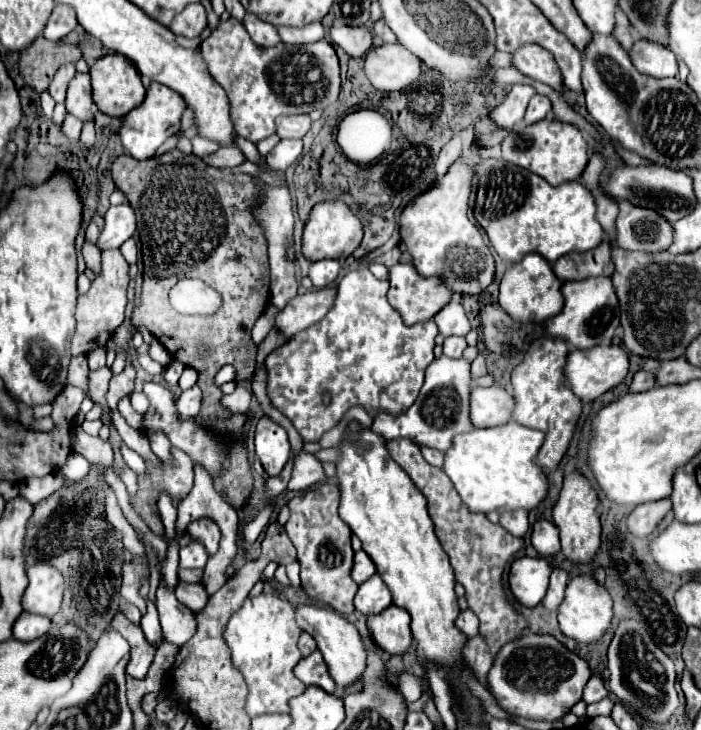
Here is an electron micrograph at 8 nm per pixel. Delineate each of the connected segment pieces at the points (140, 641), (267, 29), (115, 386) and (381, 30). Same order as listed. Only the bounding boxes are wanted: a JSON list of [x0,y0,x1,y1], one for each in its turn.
[[112,614,154,680],[244,12,280,46],[106,360,136,410],[374,20,396,42]]

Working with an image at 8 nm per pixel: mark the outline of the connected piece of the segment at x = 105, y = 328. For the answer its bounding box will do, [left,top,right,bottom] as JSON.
[72,250,128,356]

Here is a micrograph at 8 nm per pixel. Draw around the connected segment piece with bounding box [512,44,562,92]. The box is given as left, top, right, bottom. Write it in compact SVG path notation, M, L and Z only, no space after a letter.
M524 44L512 54L512 62L514 68L524 76L544 82L558 92L562 90L562 74L558 70L558 64L550 56L550 52L546 52L542 46Z

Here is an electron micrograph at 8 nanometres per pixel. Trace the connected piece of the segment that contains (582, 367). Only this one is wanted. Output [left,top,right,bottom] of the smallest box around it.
[564,346,628,400]

